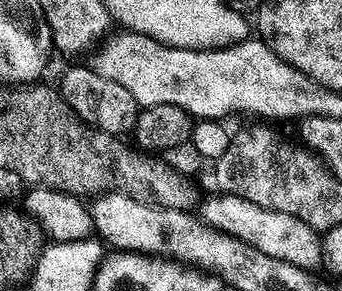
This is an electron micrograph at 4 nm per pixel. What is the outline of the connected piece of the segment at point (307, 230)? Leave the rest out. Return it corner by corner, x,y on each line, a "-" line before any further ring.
220,193
213,200
206,199
199,208
200,217
205,225
223,230
259,248
259,252
267,252
267,256
275,256
275,260
283,260
301,270
316,271
316,266
323,262
323,242
318,231
313,230
303,220
291,216
287,212
275,212
271,208
263,208
259,204
251,204
251,200
243,200
234,194

